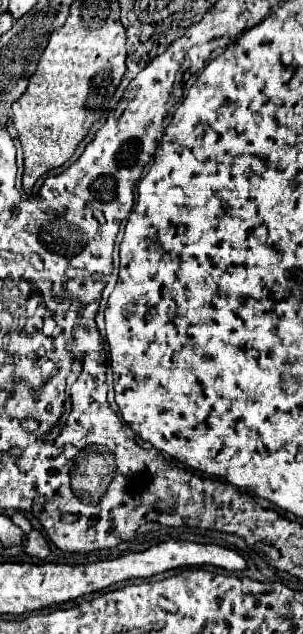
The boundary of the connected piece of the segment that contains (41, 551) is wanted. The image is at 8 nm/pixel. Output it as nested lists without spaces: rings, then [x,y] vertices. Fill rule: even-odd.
[[[31,529],[29,541],[25,541],[23,547],[25,547],[25,551],[27,551],[29,555],[35,555],[35,557],[39,557],[39,559],[45,559],[45,557],[49,555],[47,539],[45,539],[37,529]]]

